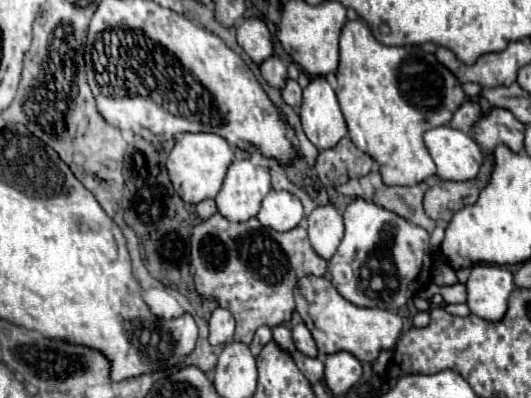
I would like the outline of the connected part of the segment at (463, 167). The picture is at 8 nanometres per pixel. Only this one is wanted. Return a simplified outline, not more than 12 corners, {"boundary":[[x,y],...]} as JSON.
{"boundary":[[455,128],[425,132],[441,180],[473,180],[477,142]]}

